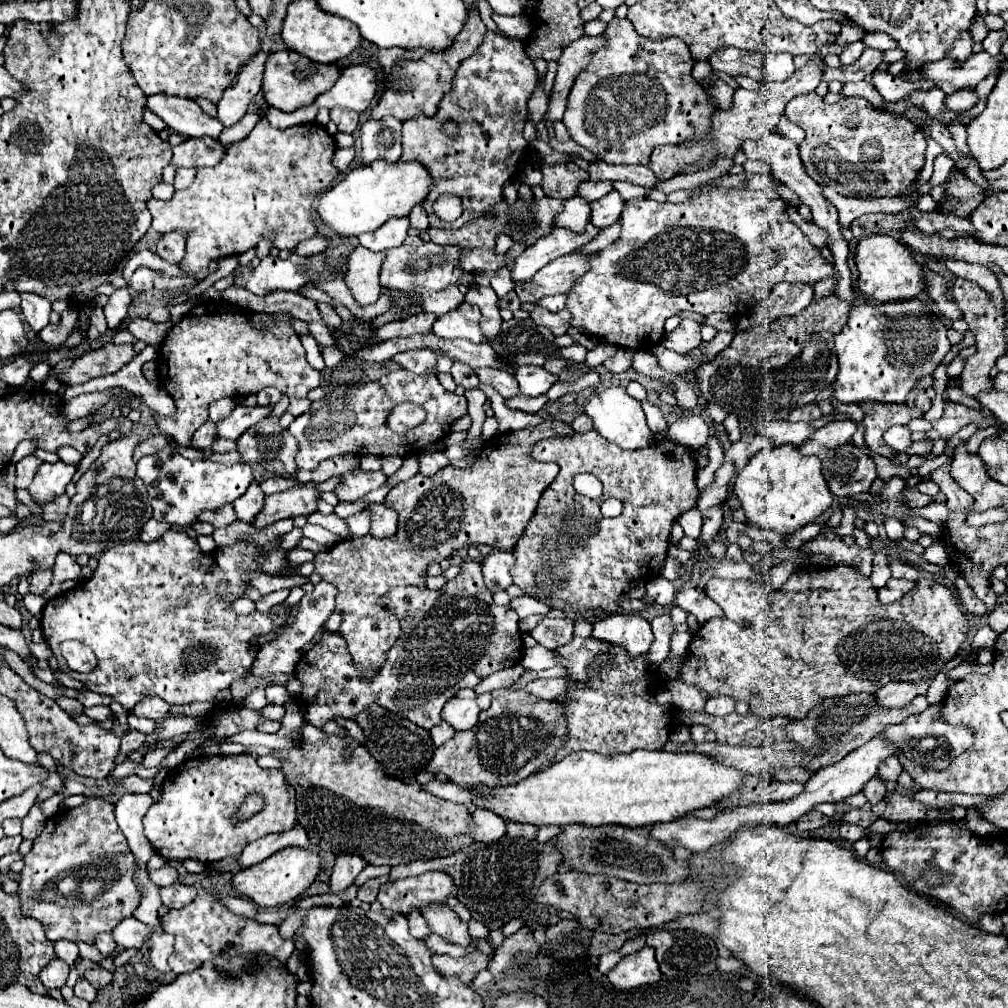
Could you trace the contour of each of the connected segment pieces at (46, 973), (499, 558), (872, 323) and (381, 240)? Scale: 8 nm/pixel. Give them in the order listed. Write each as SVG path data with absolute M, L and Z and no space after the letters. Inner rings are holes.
M54 958L48 962L48 966L40 972L40 980L46 988L62 988L66 984L66 978L68 978L68 972L70 972L70 966L60 960L60 958Z
M494 550L482 560L482 576L490 592L506 590L512 584L510 568L514 564L514 556L508 550Z
M920 298L884 304L864 302L854 306L846 328L836 334L840 368L834 382L834 396L846 404L866 398L904 402L914 384L924 376L932 376L952 348L946 330L948 328L936 314L930 316L930 308Z
M396 218L396 220L388 220L380 228L376 228L376 232L366 232L364 236L358 236L358 240L364 248L368 248L372 252L382 252L382 250L400 246L406 238L408 228L410 228L408 218Z

